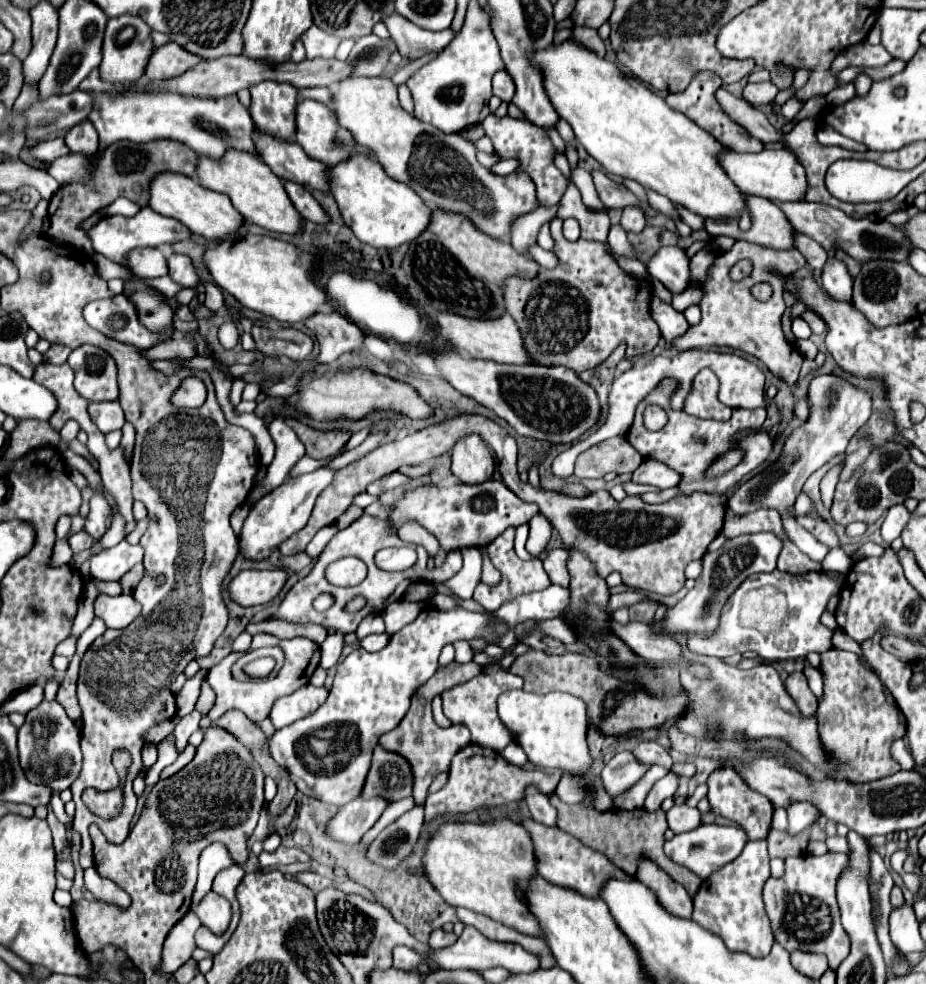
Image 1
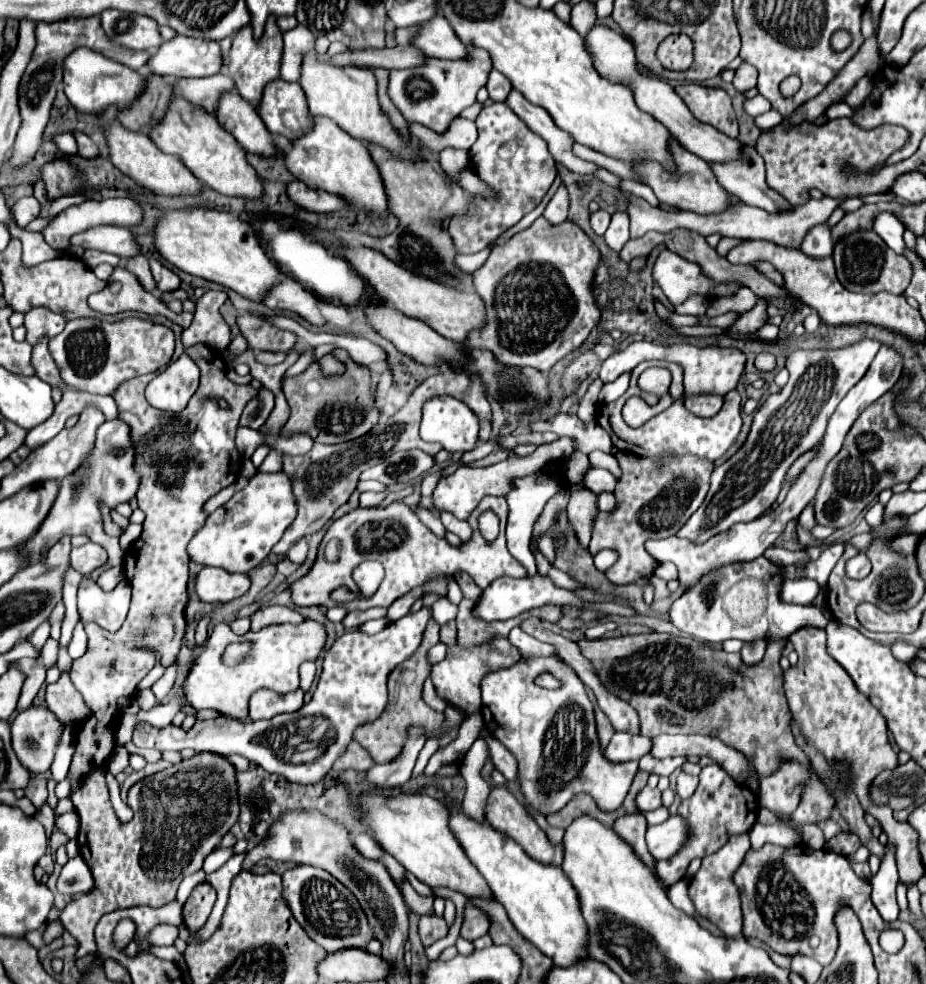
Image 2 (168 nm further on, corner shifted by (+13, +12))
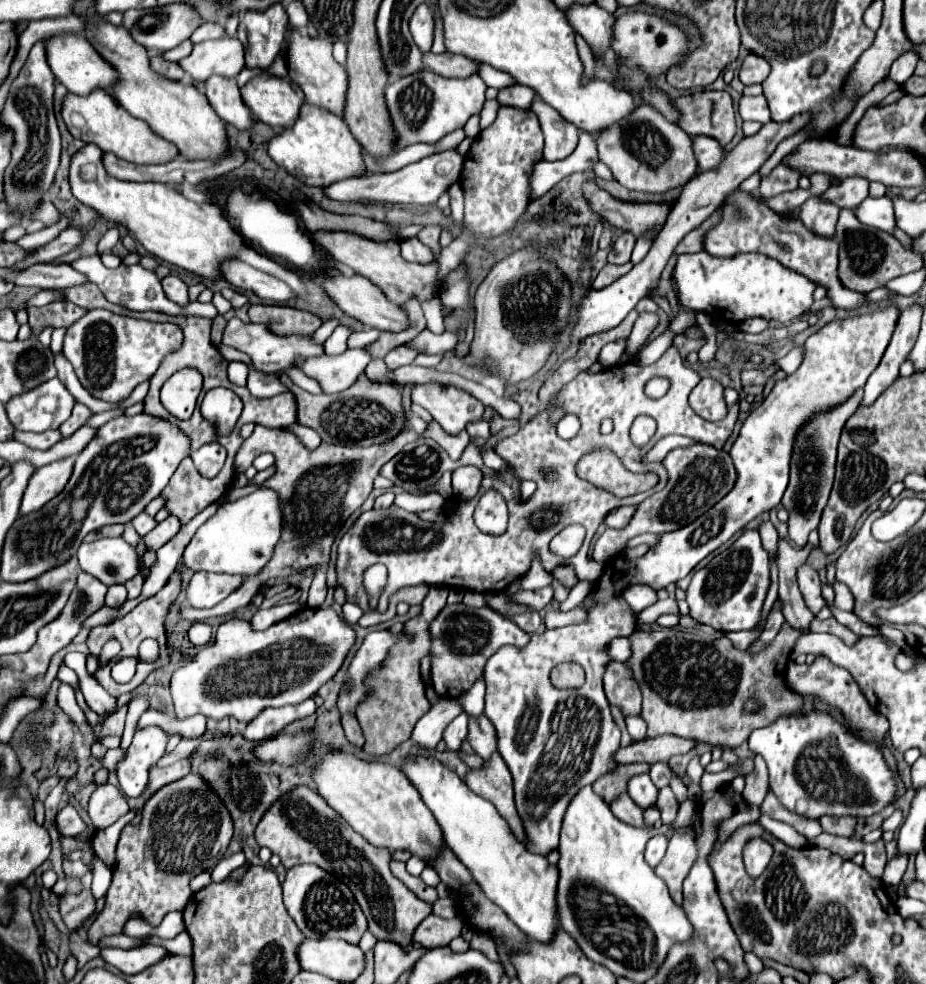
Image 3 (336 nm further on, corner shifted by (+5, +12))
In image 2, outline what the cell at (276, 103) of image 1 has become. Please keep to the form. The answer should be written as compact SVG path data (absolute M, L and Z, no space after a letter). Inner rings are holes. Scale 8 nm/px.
M269 16L267 24L265 24L265 32L259 40L253 38L251 26L243 26L235 38L233 38L233 46L229 52L229 66L227 72L229 76L235 80L235 88L237 92L251 102L253 106L259 104L261 96L263 96L263 88L267 86L267 82L277 80L279 78L279 62L281 62L281 54L283 54L283 38L281 38L281 30L275 22L275 16Z

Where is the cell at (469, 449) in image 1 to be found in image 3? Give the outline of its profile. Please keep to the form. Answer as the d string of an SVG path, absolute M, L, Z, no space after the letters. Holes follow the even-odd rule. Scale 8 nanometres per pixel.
M415 384L411 398L415 404L423 406L433 416L433 420L439 422L439 426L451 436L463 432L467 424L481 420L485 410L477 398L455 386L441 388L437 384L431 384L425 388L421 384Z

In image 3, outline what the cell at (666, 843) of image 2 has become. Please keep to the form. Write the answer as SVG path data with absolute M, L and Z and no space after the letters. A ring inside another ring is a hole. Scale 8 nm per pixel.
M659 834L659 836L653 836L649 842L647 842L647 848L645 848L645 860L655 868L659 862L661 862L661 858L665 856L665 850L667 850L667 838L663 836L663 834Z

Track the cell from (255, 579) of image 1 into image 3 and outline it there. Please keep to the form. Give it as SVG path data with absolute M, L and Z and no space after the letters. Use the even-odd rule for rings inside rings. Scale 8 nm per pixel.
M195 572L187 588L187 602L193 608L211 608L233 594L243 584L241 576Z

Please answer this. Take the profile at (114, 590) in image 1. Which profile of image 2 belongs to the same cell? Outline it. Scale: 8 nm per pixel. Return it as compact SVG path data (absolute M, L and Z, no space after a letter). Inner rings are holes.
M109 568L109 570L105 570L105 572L97 578L97 584L99 584L105 592L111 592L121 580L125 580L125 570L121 570L121 568Z

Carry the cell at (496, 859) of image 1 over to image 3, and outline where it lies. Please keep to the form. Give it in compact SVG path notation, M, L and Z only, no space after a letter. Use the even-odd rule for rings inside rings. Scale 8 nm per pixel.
M329 752L315 768L315 782L325 802L371 844L391 852L407 850L427 866L433 866L441 850L447 848L437 820L401 770L381 762L365 762L353 754Z

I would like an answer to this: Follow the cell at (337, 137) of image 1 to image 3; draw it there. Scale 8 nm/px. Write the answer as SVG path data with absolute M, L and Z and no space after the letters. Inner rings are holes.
M259 74L241 88L245 104L253 116L271 128L287 128L303 104L303 90L291 84L289 78Z

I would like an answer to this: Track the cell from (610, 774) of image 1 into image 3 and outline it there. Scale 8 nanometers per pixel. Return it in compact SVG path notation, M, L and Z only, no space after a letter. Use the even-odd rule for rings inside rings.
M629 716L629 718L625 718L625 722L627 722L627 732L631 734L633 742L639 742L639 740L645 738L647 724L643 722L641 716Z

